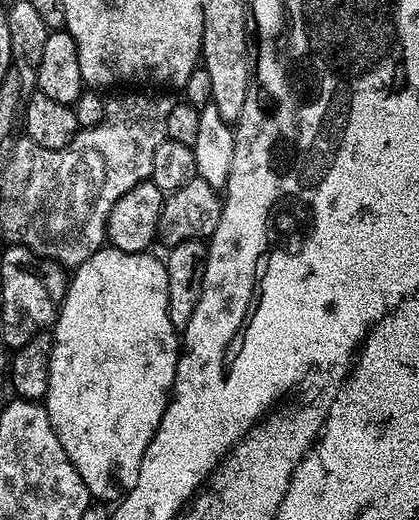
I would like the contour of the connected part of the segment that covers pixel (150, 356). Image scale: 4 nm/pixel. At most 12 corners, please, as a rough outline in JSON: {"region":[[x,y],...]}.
{"region":[[103,247],[52,326],[51,427],[124,498],[179,356],[167,271]]}

